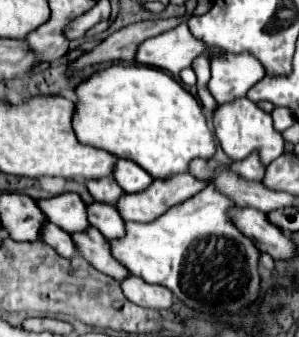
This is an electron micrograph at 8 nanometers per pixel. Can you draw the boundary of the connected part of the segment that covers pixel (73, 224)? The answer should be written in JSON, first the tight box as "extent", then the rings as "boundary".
{"extent":[37,193,89,233],"boundary":[[[61,193],[51,199],[39,199],[37,207],[41,207],[41,213],[49,221],[67,233],[77,233],[89,227],[89,221],[85,217],[87,207],[77,193]]]}

